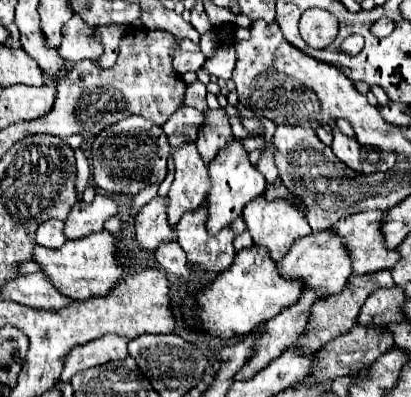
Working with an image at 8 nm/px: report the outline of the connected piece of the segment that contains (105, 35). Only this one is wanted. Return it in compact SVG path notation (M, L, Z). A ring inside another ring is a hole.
M116 23L110 25L102 25L98 27L98 31L94 31L94 37L100 39L100 43L104 45L102 55L96 59L96 65L102 69L110 69L118 57L118 41L120 37L126 33L126 27L118 27Z

